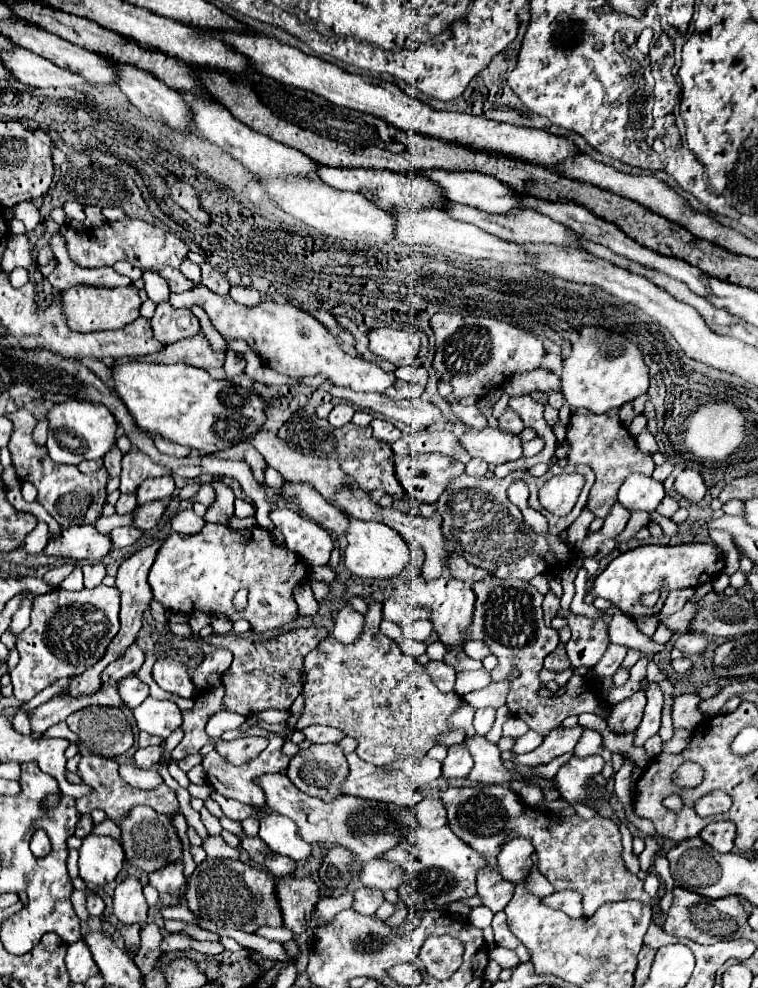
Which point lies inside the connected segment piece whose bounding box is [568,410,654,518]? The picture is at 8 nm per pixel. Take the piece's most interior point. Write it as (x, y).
(601, 442)

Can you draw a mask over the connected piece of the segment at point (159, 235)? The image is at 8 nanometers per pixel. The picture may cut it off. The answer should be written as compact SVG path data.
M128 218L124 222L106 222L100 228L90 228L90 230L82 230L82 232L78 232L70 226L62 226L60 232L66 238L70 258L78 266L100 268L100 266L112 266L118 260L126 260L126 262L138 266L140 270L158 272L168 282L170 292L184 292L186 288L192 286L192 282L188 282L180 274L180 264L188 254L188 246L168 230L146 224L138 218Z

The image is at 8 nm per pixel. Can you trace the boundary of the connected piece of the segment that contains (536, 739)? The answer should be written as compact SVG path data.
M529 730L524 736L516 739L512 752L515 754L523 754L537 748L543 741L543 737L533 730Z

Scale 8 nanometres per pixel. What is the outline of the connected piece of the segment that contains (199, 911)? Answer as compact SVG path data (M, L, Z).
M206 858L188 878L184 900L192 914L218 926L232 926L242 932L254 932L260 926L282 926L282 914L278 912L278 904L274 904L272 876L240 860Z

